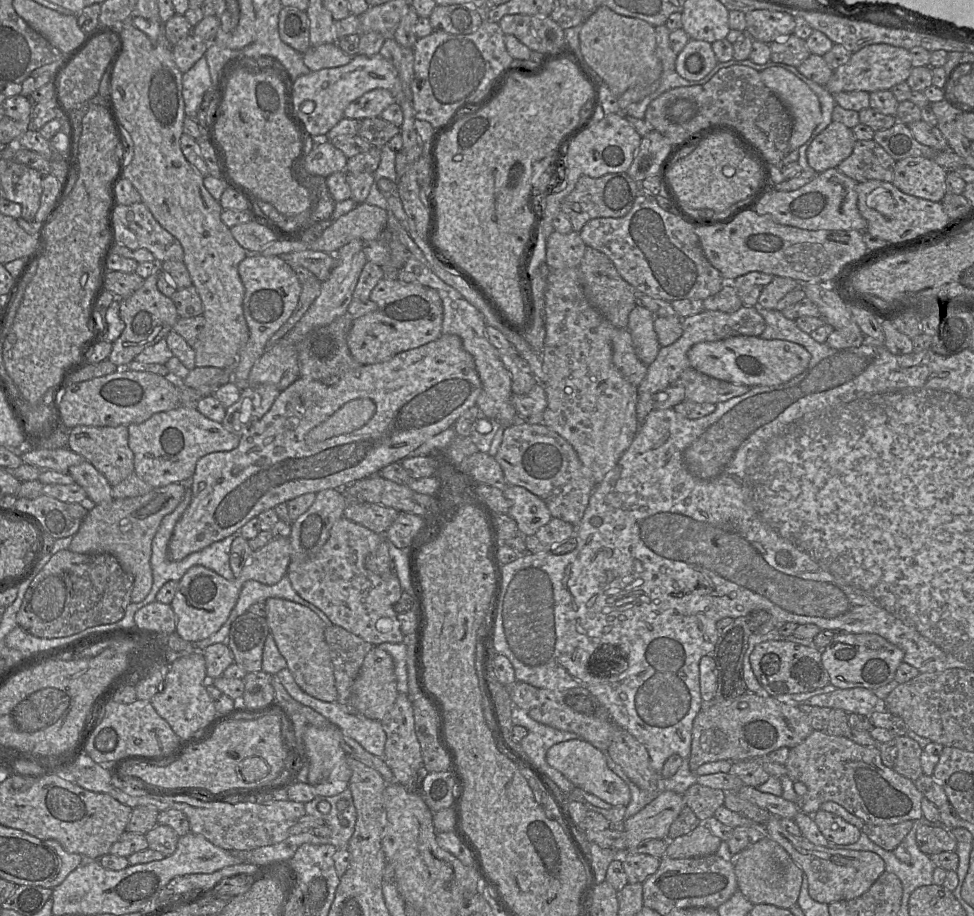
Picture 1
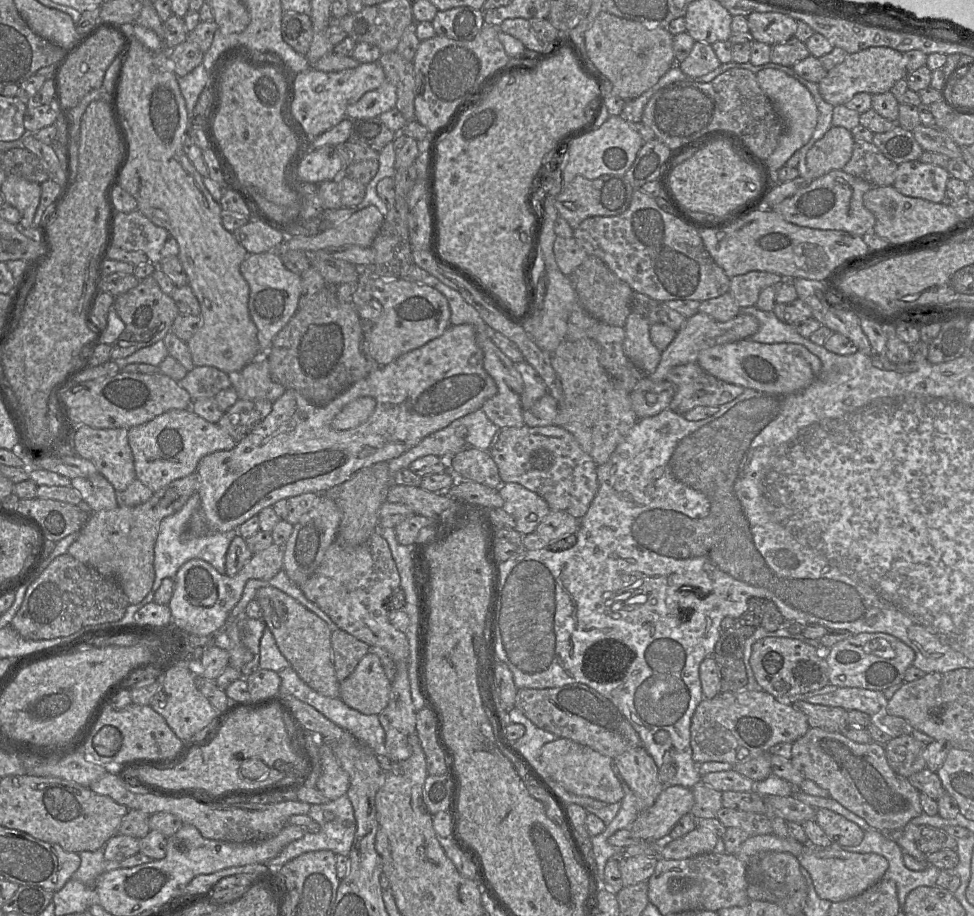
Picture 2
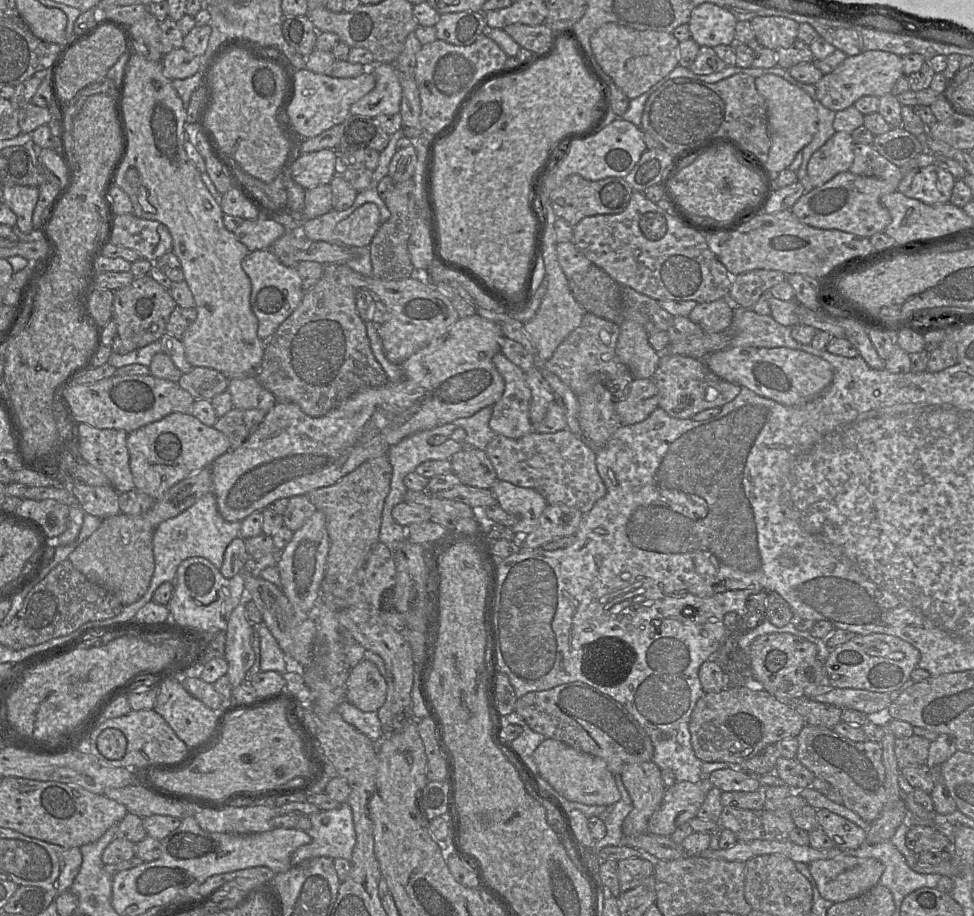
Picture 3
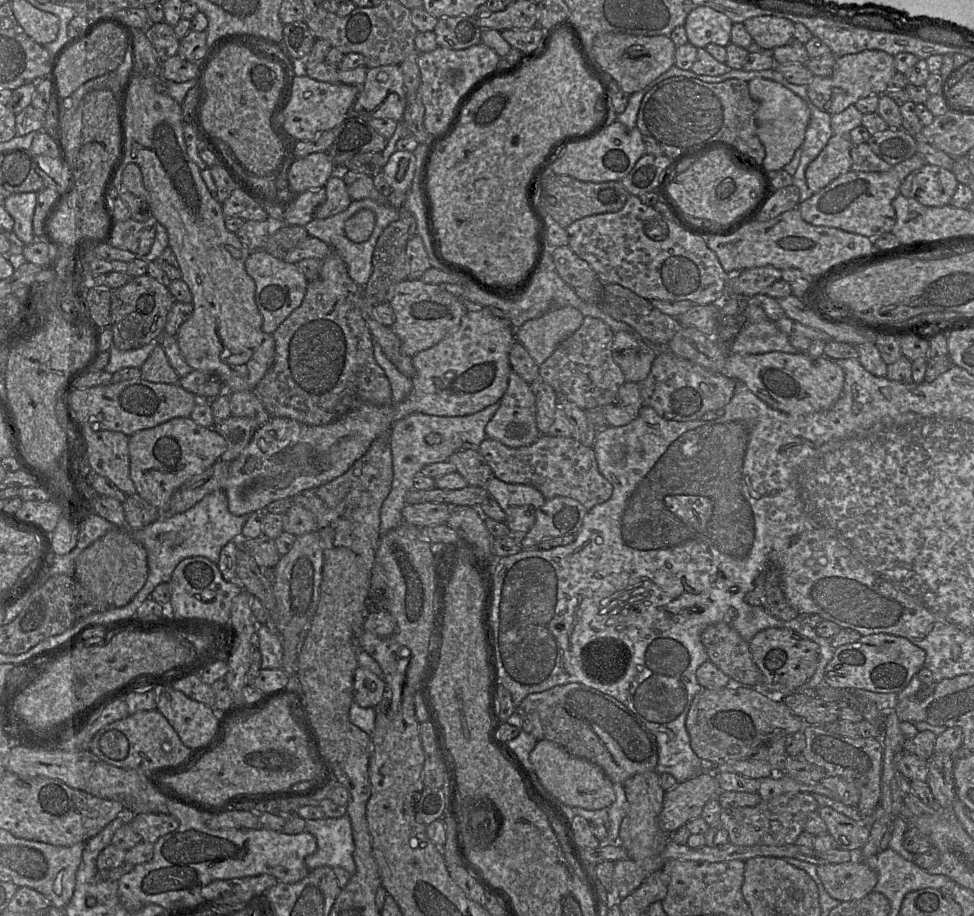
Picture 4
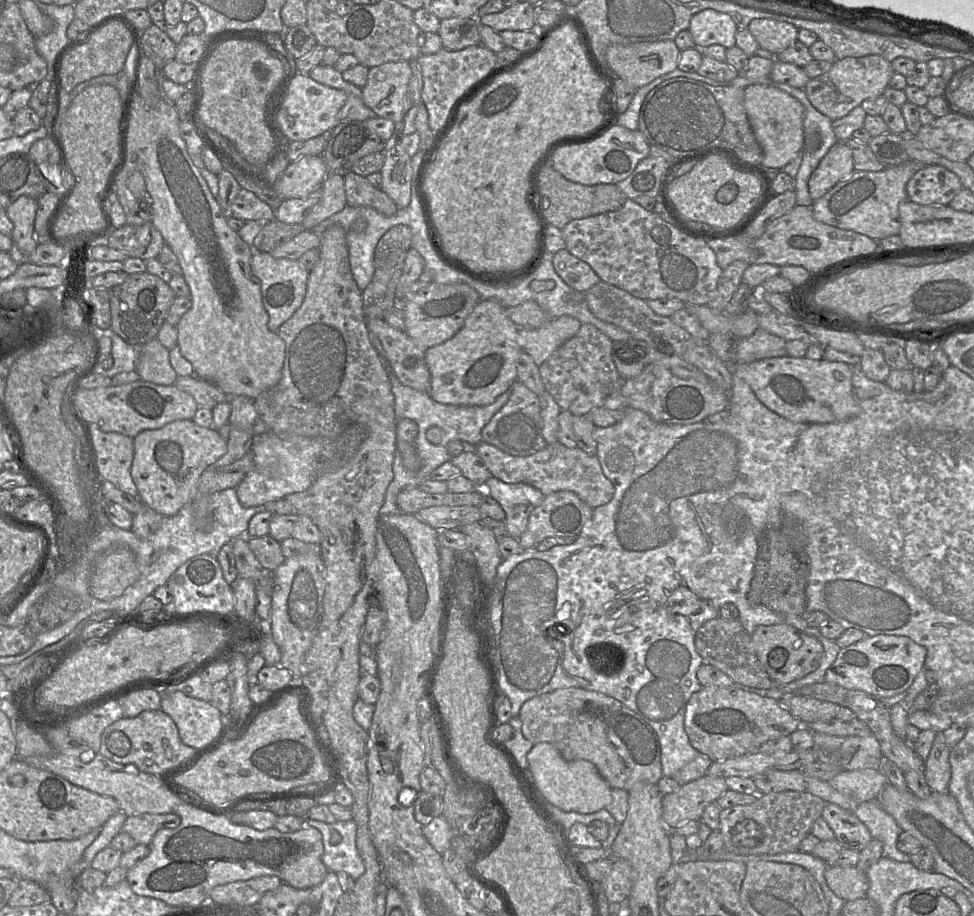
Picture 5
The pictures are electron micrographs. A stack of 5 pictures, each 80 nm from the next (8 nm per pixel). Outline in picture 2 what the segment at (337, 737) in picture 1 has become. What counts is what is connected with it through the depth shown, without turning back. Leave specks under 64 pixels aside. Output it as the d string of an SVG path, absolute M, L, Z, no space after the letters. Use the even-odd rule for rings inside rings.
M321 743L319 747L321 774L316 788L329 800L335 800L348 791L350 780L347 772L341 767L331 747Z

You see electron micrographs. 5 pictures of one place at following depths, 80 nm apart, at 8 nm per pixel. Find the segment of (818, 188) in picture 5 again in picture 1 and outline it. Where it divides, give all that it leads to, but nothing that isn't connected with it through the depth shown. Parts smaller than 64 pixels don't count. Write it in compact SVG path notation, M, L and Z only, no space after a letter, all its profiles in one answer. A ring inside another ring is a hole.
M832 121L809 145L806 152L808 164L817 173L837 168L851 155L855 142L852 129Z

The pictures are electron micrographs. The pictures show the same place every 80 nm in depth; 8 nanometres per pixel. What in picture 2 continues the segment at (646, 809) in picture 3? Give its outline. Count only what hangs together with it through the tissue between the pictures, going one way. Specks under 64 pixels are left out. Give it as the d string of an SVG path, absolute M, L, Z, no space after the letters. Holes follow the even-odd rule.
M642 746L629 749L613 759L637 799L639 813L654 804L665 784L659 779L659 768Z

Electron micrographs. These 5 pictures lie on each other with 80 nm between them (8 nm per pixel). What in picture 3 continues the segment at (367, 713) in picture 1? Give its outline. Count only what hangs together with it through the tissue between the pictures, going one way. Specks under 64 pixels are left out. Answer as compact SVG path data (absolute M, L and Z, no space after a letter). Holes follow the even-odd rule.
M361 660L350 670L346 701L362 712L377 712L386 700L387 682L375 664Z

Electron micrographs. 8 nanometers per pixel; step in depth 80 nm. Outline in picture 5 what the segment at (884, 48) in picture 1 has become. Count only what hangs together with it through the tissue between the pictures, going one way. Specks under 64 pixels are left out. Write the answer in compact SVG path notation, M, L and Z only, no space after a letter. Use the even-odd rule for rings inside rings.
M881 56L846 57L836 59L825 74L809 79L804 90L811 104L833 121L846 116L863 101L883 95L893 74L892 63Z

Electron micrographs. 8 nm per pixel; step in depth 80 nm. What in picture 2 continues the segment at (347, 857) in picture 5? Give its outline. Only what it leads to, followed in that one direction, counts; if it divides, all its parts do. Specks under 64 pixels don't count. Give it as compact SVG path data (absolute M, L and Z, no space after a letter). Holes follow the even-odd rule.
M347 793L335 800L329 800L325 804L312 804L310 806L308 816L320 825L320 831L317 833L306 831L302 838L289 843L277 857L265 863L265 865L267 865L268 869L272 868L278 870L287 862L300 856L301 854L318 850L330 850L335 855L340 854L343 856L349 856L356 832L356 821L354 821L353 818L355 817L352 814L353 806L347 796ZM326 810L332 811L334 813L333 820L325 820L324 812Z

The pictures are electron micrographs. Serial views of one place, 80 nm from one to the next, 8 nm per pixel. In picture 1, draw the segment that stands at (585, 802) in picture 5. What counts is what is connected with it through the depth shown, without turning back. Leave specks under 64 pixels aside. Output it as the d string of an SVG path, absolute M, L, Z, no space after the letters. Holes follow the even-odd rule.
M572 739L553 745L546 753L546 761L575 787L612 806L626 807L630 802L631 793L628 785L609 769L605 753L583 739Z

